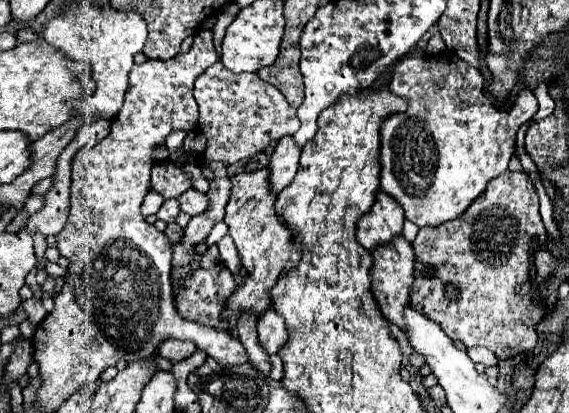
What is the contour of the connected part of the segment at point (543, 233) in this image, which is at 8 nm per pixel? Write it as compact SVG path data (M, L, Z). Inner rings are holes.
M503 172L499 174L499 178L493 178L487 186L487 190L455 220L451 222L445 222L443 226L425 226L419 230L417 238L413 240L413 250L415 250L415 282L411 286L411 304L415 304L417 310L421 310L423 314L427 314L431 320L435 320L449 338L453 340L461 340L467 348L471 346L485 346L489 350L493 350L499 360L507 360L507 358L513 358L521 352L527 352L531 348L535 348L537 344L537 332L535 332L535 326L537 322L543 318L545 314L545 298L541 298L533 282L533 276L531 276L531 268L533 268L533 258L531 254L535 252L537 246L541 244L547 244L549 236L547 236L547 230L543 226L543 220L541 220L541 214L539 214L539 196L537 196L537 188L533 186L531 178L525 174L525 172Z

